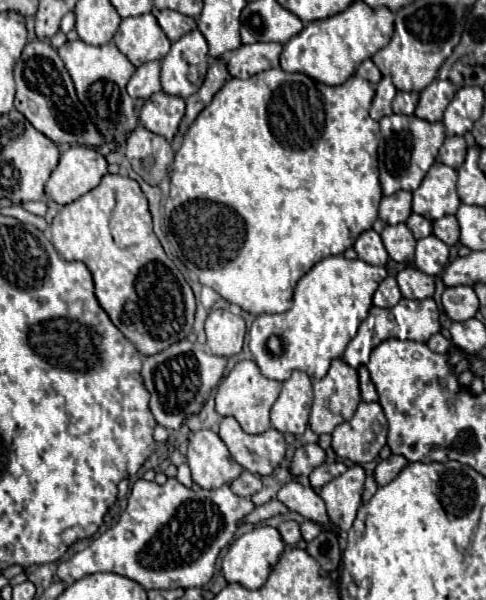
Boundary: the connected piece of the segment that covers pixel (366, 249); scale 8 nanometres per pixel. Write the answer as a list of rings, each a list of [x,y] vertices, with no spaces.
[[[374,229],[364,231],[356,239],[354,249],[358,253],[358,259],[362,259],[362,261],[366,261],[370,265],[386,265],[386,261],[388,261],[388,253],[384,249],[384,243],[382,243],[380,235]]]

